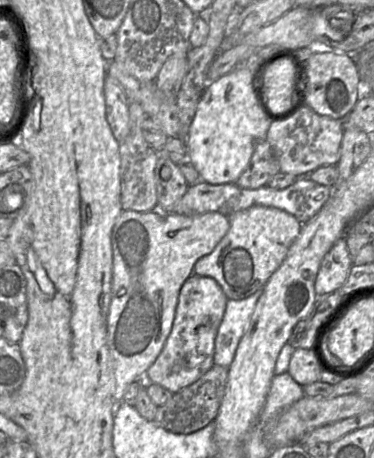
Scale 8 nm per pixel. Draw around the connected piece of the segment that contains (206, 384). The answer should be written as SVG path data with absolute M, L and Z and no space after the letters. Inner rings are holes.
M214 364L202 377L191 385L173 393L163 405L158 406L155 422L168 431L177 434L190 434L213 422L225 393L229 368Z

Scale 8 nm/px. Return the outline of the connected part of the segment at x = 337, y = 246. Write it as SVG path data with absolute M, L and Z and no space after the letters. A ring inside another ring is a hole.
M346 238L336 241L329 252L324 256L315 280L317 296L329 294L342 287L352 266L352 257L349 254Z

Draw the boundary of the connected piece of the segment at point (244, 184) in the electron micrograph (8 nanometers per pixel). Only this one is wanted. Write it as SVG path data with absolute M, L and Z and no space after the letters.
M263 140L256 145L248 166L236 184L242 188L258 189L267 185L279 172L279 160L268 141Z

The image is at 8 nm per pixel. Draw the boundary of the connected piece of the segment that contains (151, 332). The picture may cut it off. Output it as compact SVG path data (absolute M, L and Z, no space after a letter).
M158 209L147 212L134 210L123 210L116 220L112 230L113 248L113 272L112 272L112 293L107 317L107 343L113 359L113 369L115 375L114 400L118 404L122 402L125 390L129 384L142 378L149 367L154 363L162 351L165 342L172 331L176 309L179 301L180 290L184 282L194 274L196 261L203 256L210 254L218 243L224 238L230 228L229 216L219 212L206 212L203 214L184 215L171 212L162 212Z

